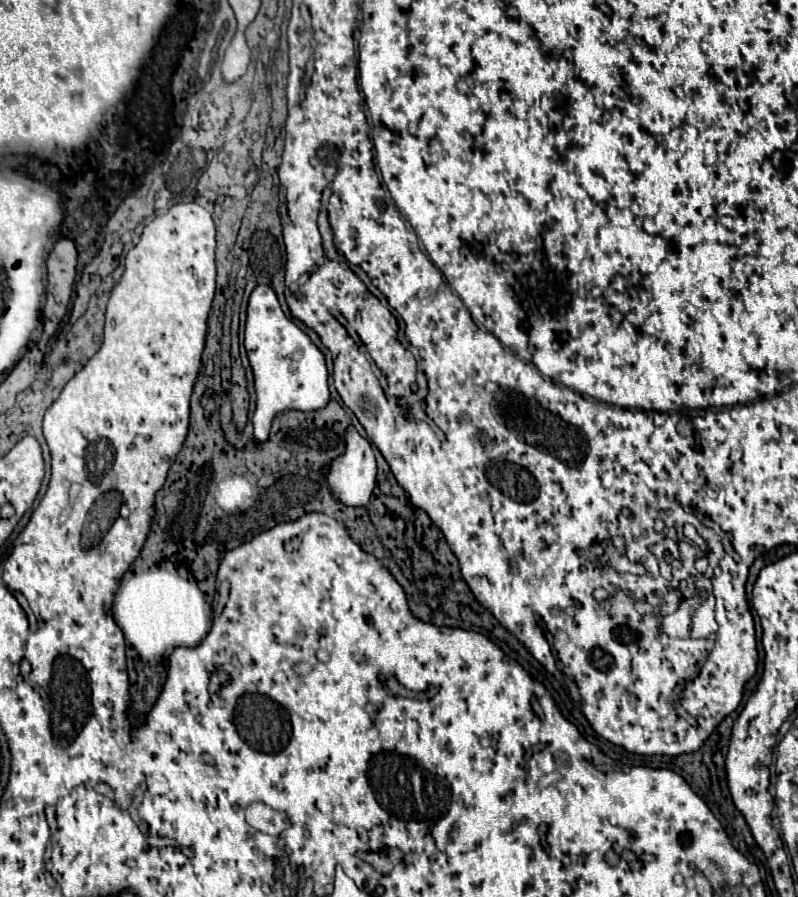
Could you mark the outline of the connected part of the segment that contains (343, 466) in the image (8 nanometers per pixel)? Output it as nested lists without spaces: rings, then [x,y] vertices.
[[[354,427],[348,429],[348,437],[346,437],[346,453],[334,461],[334,465],[330,465],[326,471],[330,471],[328,481],[330,487],[334,489],[334,495],[346,503],[346,505],[366,505],[372,489],[376,485],[376,460],[370,443],[358,435],[358,431]]]

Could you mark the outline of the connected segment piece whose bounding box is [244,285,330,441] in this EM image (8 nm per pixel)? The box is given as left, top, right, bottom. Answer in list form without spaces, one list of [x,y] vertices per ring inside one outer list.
[[[258,285],[250,295],[244,346],[254,379],[256,379],[256,413],[254,413],[254,439],[264,441],[268,437],[268,429],[278,411],[314,411],[328,403],[328,369],[324,363],[322,351],[310,341],[310,337],[300,331],[280,309],[276,293]]]

